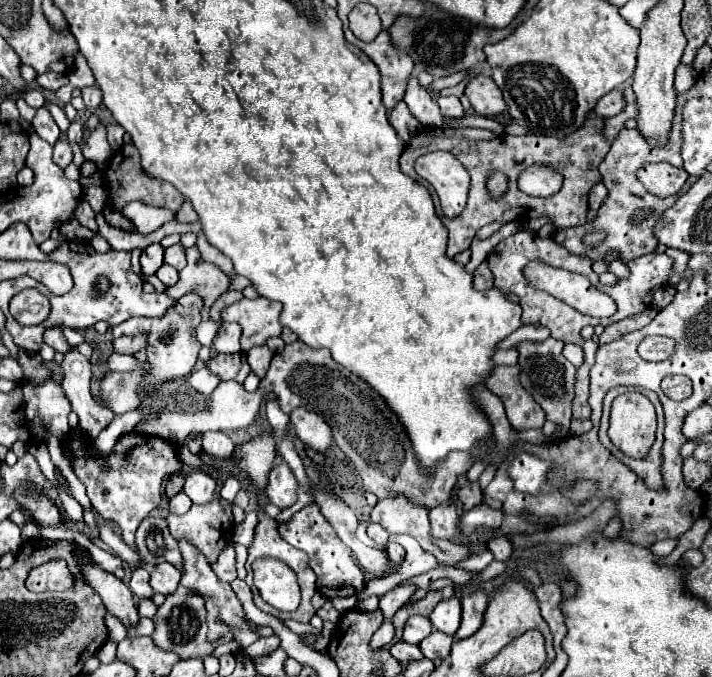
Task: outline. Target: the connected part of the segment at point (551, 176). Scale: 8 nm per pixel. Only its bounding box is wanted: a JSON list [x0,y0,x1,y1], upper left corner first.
[518,167,562,197]

